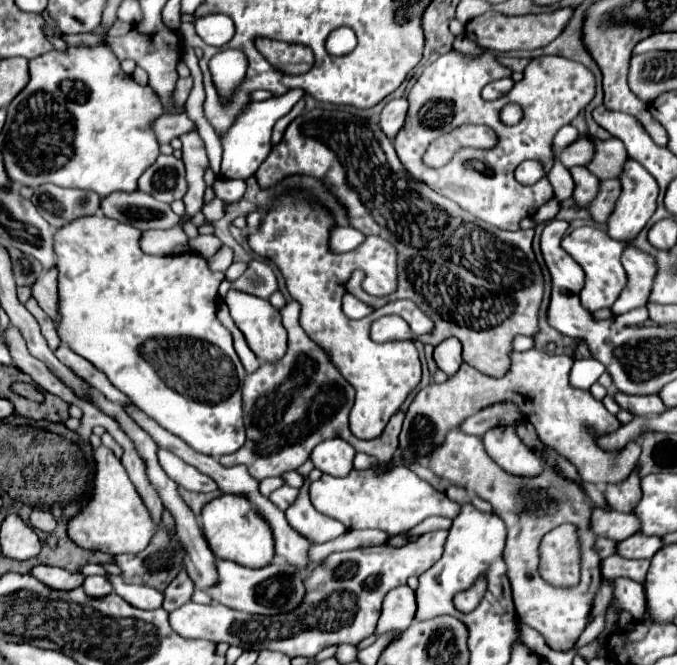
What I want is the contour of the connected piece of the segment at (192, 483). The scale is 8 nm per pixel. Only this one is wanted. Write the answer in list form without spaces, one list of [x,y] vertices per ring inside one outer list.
[[[158,449],[158,461],[160,461],[160,467],[166,471],[166,475],[172,481],[176,481],[178,485],[182,485],[184,489],[208,493],[218,487],[208,475],[204,475],[196,467],[184,463],[180,457],[170,453],[168,449]]]

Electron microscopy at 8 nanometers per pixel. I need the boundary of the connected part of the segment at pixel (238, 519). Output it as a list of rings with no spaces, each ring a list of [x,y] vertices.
[[[224,493],[218,499],[210,501],[202,509],[202,527],[204,527],[204,535],[208,539],[210,549],[220,559],[228,559],[252,569],[266,567],[274,559],[274,537],[272,537],[270,525],[250,505],[250,501],[246,501],[246,497]]]

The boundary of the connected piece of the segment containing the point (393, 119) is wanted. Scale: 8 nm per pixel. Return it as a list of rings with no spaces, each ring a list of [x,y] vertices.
[[[402,97],[402,99],[392,99],[384,109],[382,109],[382,119],[380,119],[380,127],[382,131],[394,139],[396,133],[400,131],[400,127],[404,125],[404,119],[406,119],[406,113],[408,113],[408,101]]]

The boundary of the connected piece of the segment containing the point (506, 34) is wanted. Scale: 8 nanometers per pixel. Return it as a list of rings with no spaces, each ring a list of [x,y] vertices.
[[[558,9],[548,15],[524,15],[524,17],[508,17],[498,11],[486,11],[484,15],[478,15],[466,23],[466,37],[476,41],[478,45],[484,45],[486,49],[492,49],[493,52],[534,51],[554,41],[564,31],[570,17],[572,9]]]

